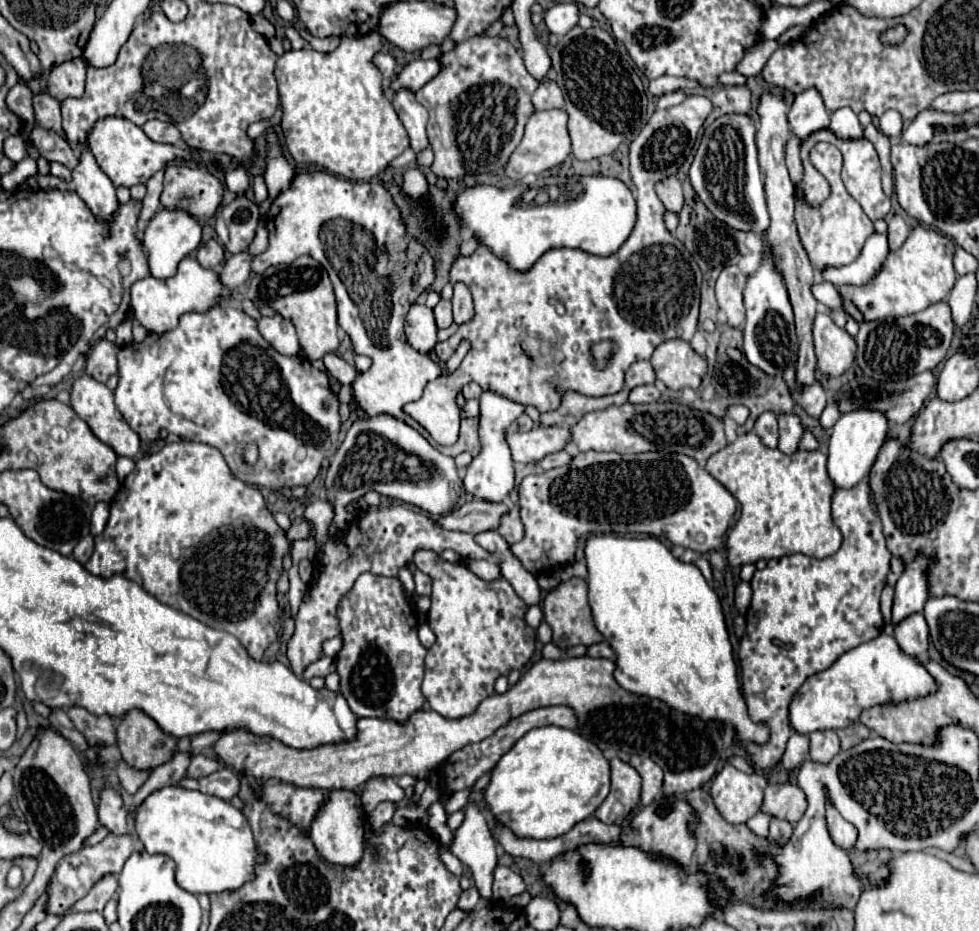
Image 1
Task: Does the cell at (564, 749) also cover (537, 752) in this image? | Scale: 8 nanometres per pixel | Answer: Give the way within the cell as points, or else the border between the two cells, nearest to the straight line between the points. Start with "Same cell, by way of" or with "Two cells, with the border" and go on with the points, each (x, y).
Same cell, by way of (555, 742)

